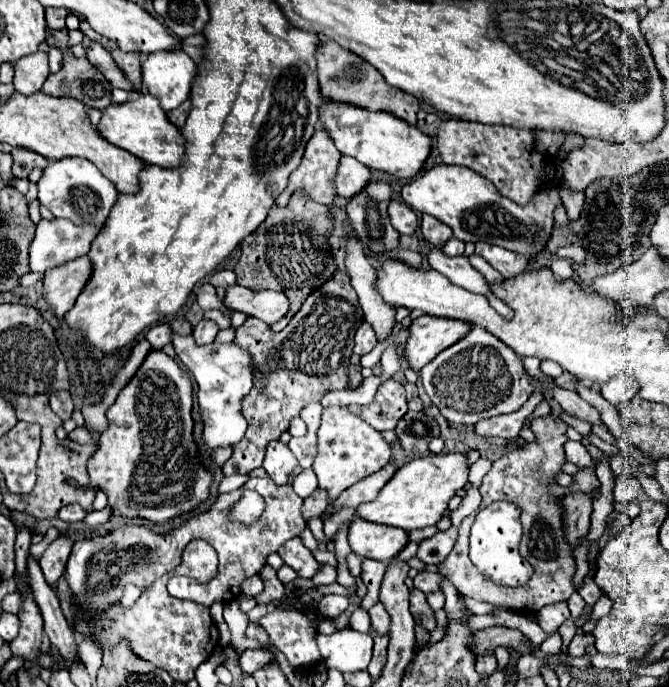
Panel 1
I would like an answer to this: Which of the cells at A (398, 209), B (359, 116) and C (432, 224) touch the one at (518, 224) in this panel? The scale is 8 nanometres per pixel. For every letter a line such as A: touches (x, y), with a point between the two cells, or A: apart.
A: touches (407, 204)
B: touches (415, 177)
C: touches (440, 221)

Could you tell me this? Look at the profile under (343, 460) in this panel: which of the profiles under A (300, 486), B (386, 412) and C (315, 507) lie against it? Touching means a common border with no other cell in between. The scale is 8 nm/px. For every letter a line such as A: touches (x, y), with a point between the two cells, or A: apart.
A: touches (315, 476)
B: touches (363, 420)
C: touches (326, 499)

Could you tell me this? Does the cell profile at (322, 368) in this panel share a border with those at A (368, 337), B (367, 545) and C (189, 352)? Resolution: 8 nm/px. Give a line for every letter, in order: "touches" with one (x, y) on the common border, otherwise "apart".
A: touches (355, 335)
B: apart
C: touches (248, 392)

